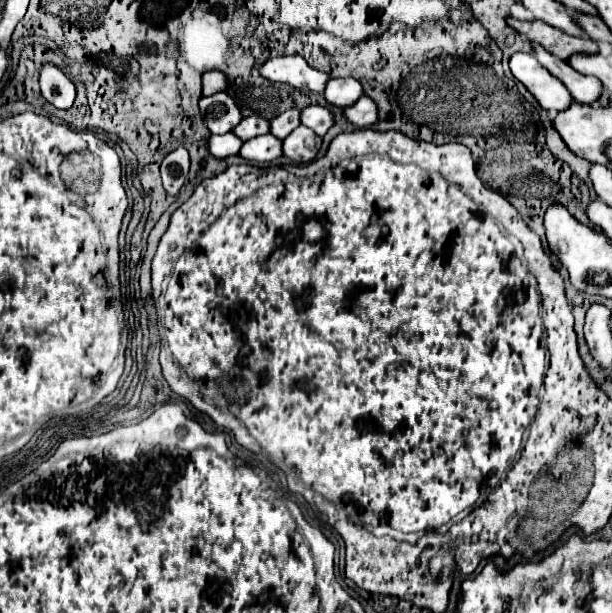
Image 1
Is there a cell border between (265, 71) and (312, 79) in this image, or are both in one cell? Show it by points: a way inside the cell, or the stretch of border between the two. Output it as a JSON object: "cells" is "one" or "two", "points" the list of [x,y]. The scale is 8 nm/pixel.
{"cells":"one","points":[[271,74],[300,66]]}

